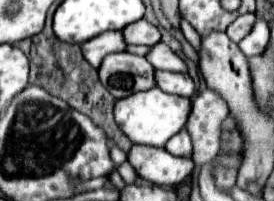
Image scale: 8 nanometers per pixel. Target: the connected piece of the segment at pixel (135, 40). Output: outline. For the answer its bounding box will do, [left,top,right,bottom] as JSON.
[124,20,160,46]

